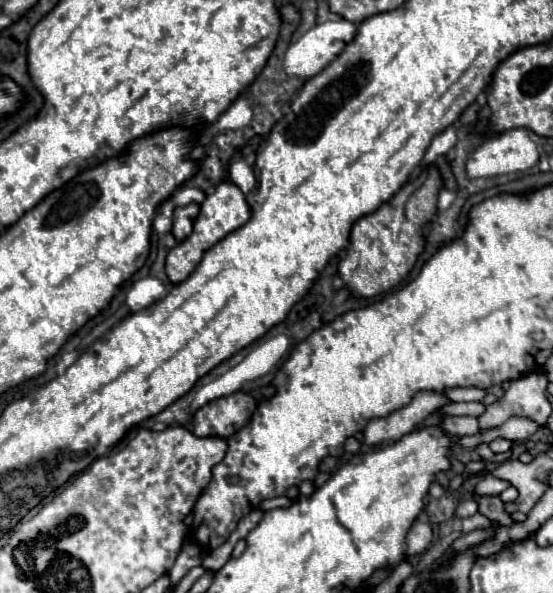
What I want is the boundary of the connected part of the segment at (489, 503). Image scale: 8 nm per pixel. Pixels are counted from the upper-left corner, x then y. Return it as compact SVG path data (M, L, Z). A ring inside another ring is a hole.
M499 496L495 498L479 498L479 512L483 516L487 516L491 522L497 522L501 526L511 526L513 520L509 518L509 514L505 512L505 504Z

